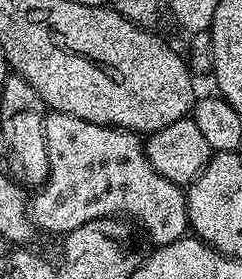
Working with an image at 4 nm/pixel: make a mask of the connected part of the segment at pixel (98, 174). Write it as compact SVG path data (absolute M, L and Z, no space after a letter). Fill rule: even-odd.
M50 112L46 116L46 147L50 175L46 177L46 181L35 193L39 194L35 198L33 196L28 206L35 227L41 231L51 230L52 233L58 234L57 236L65 236L71 230L80 228L80 224L88 224L97 218L129 216L139 227L142 225L146 229L146 234L154 241L155 247L167 246L187 237L190 217L186 211L183 187L160 176L160 172L152 168L143 139L133 130L118 130L114 126L101 126L88 120L80 120L71 114Z

